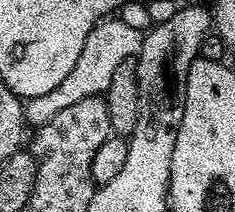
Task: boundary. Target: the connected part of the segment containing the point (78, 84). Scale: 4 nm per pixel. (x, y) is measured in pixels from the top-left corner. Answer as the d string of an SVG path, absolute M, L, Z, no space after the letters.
M118 18L101 20L84 38L84 50L80 50L80 58L76 58L76 66L72 66L72 74L56 86L56 90L48 90L48 94L40 94L40 98L25 101L24 120L27 125L37 126L48 122L55 114L60 114L64 106L72 106L82 98L102 96L108 90L108 82L112 82L112 74L120 62L137 57L142 49L143 33L132 29Z

